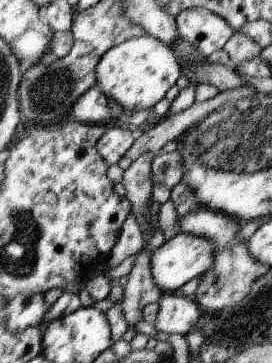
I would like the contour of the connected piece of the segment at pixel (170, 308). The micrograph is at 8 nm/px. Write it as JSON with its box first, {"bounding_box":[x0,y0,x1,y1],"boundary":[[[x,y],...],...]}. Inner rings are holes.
{"bounding_box":[154,292,200,334],"boundary":[[[181,292],[161,294],[158,311],[154,318],[154,329],[165,334],[184,334],[191,331],[200,315],[200,308],[192,296]]]}

